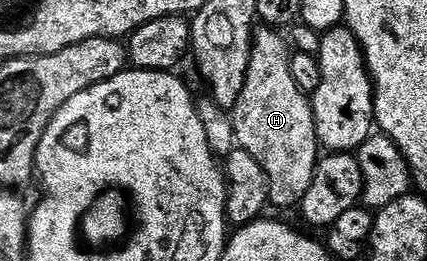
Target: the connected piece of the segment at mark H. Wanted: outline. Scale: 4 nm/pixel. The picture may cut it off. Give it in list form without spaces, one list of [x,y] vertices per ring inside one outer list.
[[[261,26],[254,30],[253,44],[249,50],[247,75],[243,81],[243,93],[239,93],[239,101],[231,108],[231,118],[237,138],[236,146],[242,151],[251,153],[251,157],[255,157],[255,161],[259,161],[259,165],[267,173],[269,203],[277,207],[296,208],[313,180],[319,158],[319,144],[313,104],[310,96],[301,91],[299,85],[295,85],[295,77],[291,77],[290,58],[291,47],[282,32],[280,35],[269,27]]]

